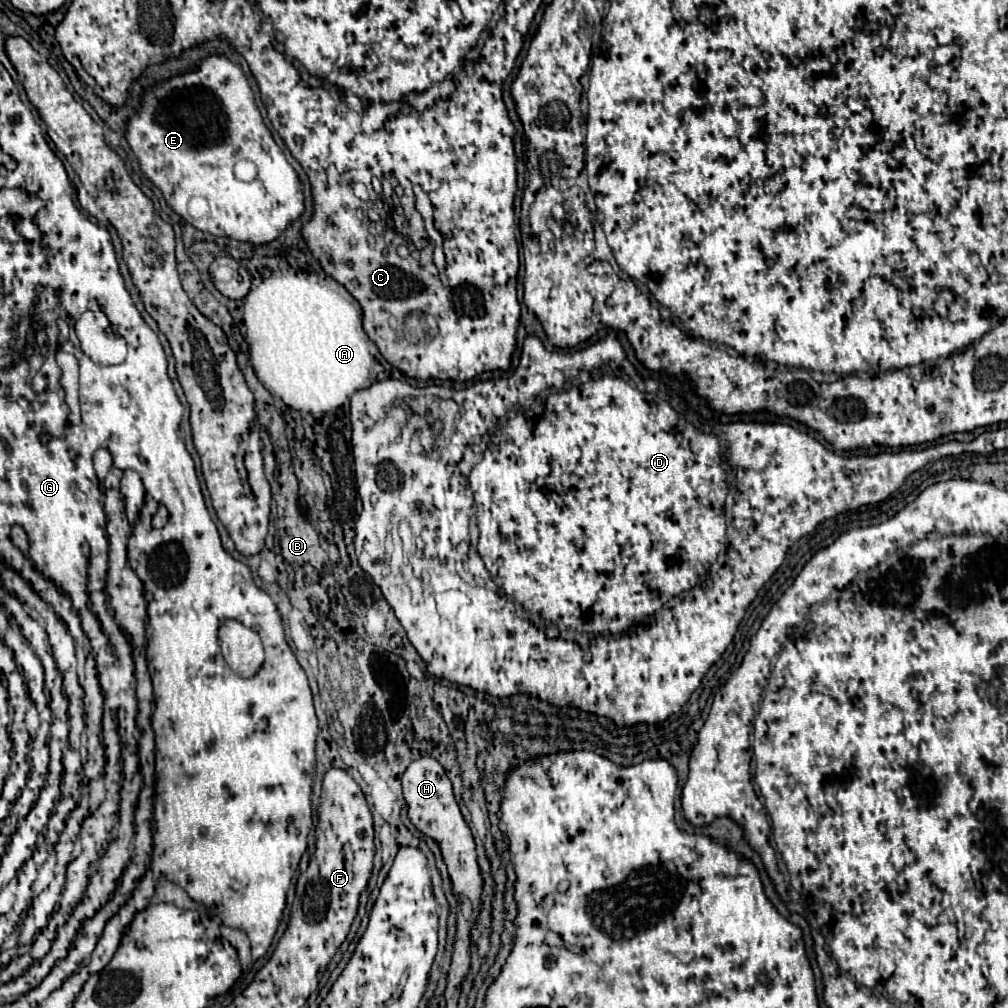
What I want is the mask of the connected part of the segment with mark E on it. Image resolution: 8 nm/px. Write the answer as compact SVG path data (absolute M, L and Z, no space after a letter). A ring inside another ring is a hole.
M213 54L199 62L191 72L175 74L143 88L139 108L127 120L127 144L135 152L145 178L163 192L167 206L191 226L213 236L269 244L305 212L301 178L265 126L241 66L223 54ZM221 128L225 128L225 140L207 144L207 140L221 136ZM239 160L255 162L257 178L253 182L235 178L233 166ZM191 198L207 200L209 212L203 218L189 214Z

